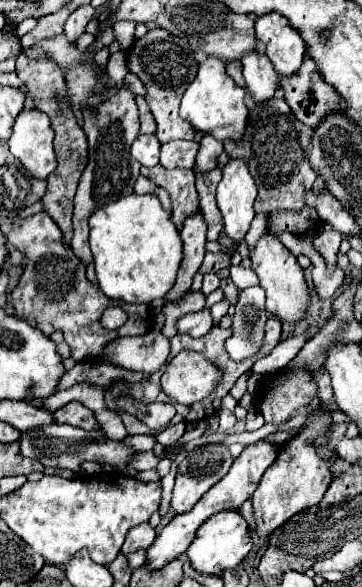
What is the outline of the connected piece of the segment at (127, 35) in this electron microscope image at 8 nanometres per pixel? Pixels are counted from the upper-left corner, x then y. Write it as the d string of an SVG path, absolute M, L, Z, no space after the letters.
M116 21L112 25L116 39L120 41L122 49L130 49L134 43L134 23L132 21Z

